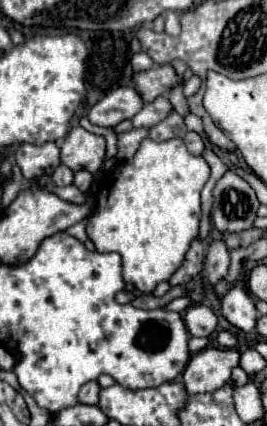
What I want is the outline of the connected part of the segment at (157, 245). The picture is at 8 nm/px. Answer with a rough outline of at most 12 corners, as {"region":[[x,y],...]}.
{"region":[[180,138],[106,174],[86,232],[152,292],[180,268],[210,176]]}

